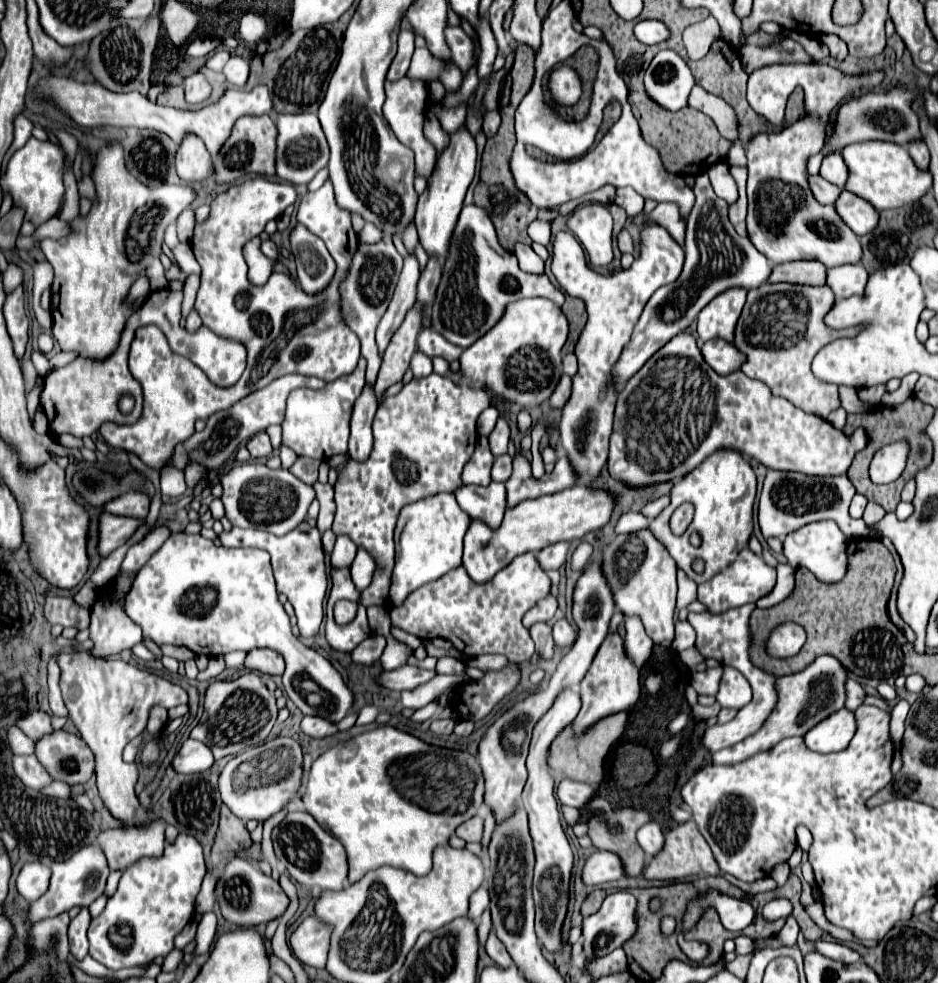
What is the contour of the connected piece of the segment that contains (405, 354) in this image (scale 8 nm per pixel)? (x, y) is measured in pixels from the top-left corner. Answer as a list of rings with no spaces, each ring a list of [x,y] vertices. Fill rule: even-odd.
[[[416,303],[414,309],[406,315],[400,329],[394,333],[394,337],[384,353],[384,361],[382,361],[382,367],[380,367],[376,385],[374,385],[378,399],[384,393],[384,389],[402,381],[404,373],[408,371],[410,357],[416,351],[416,337],[422,329],[422,311],[424,311],[424,307],[420,303]]]

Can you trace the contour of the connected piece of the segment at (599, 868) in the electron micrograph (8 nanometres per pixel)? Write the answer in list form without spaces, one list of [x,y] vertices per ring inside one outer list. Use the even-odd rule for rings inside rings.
[[[596,851],[594,855],[590,855],[582,873],[584,883],[590,887],[624,877],[628,875],[626,875],[626,867],[622,865],[622,859],[610,851]]]

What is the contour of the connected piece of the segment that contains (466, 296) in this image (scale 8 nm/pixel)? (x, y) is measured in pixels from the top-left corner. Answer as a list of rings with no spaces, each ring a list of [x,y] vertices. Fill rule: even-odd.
[[[466,205],[460,213],[450,253],[442,269],[442,281],[432,307],[432,327],[450,343],[466,349],[484,337],[506,313],[506,305],[526,297],[545,297],[558,307],[565,302],[562,290],[550,283],[546,275],[530,275],[518,267],[512,253],[498,253],[494,249],[496,231],[482,207]]]

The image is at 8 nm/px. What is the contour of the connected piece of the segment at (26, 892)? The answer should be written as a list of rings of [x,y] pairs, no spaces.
[[[26,863],[18,875],[18,891],[28,901],[38,901],[50,887],[50,867],[38,863]]]

